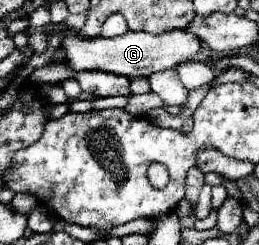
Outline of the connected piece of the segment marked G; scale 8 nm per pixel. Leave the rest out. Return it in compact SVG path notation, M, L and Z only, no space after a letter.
M64 22L60 24L46 24L44 32L48 38L60 36L60 48L64 52L64 62L74 70L102 70L102 72L112 72L128 78L136 76L150 76L152 72L160 70L174 70L178 64L198 56L202 52L202 40L190 34L188 30L172 30L172 32L162 32L162 34L150 34L150 32L126 32L116 38L102 38L96 36L92 40L84 40L78 30L68 28Z

